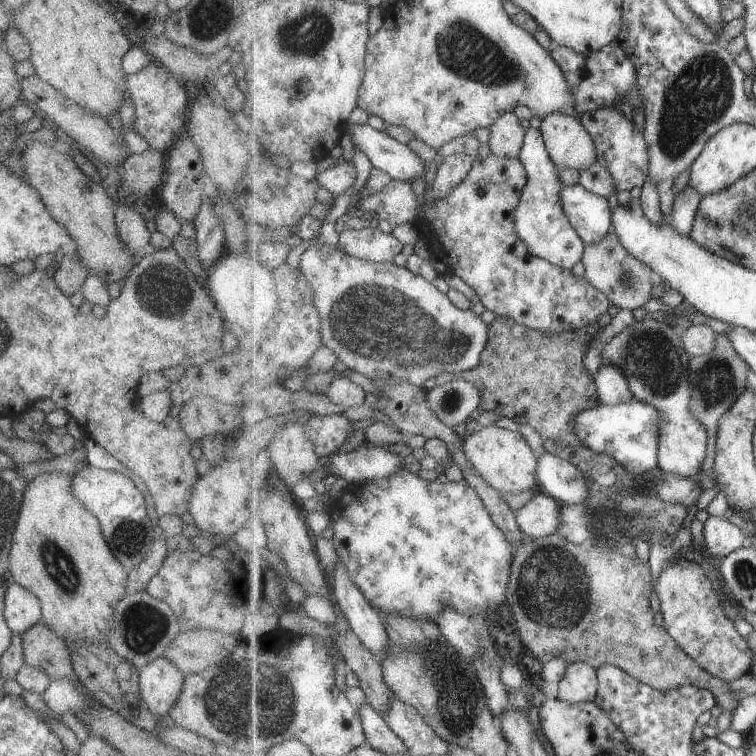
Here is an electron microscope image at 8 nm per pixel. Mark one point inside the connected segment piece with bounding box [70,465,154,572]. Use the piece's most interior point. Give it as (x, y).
(114, 498)

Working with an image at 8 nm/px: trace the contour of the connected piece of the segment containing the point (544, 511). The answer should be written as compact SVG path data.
M541 491L517 510L517 522L527 536L533 538L558 534L561 526L561 504L556 498Z

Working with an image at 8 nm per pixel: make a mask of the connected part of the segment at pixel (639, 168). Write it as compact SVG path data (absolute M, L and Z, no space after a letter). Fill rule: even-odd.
M600 108L596 111L584 112L581 115L581 122L589 130L589 134L596 141L598 150L598 163L604 164L609 172L613 173L616 190L633 190L643 187L646 177L646 162L649 152L644 132L639 132L631 120L626 120L621 110L615 108Z

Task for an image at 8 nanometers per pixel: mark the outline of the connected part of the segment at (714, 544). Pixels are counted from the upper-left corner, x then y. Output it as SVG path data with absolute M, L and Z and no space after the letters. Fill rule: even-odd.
M710 516L703 524L704 544L713 557L721 560L747 545L745 532L725 517Z

